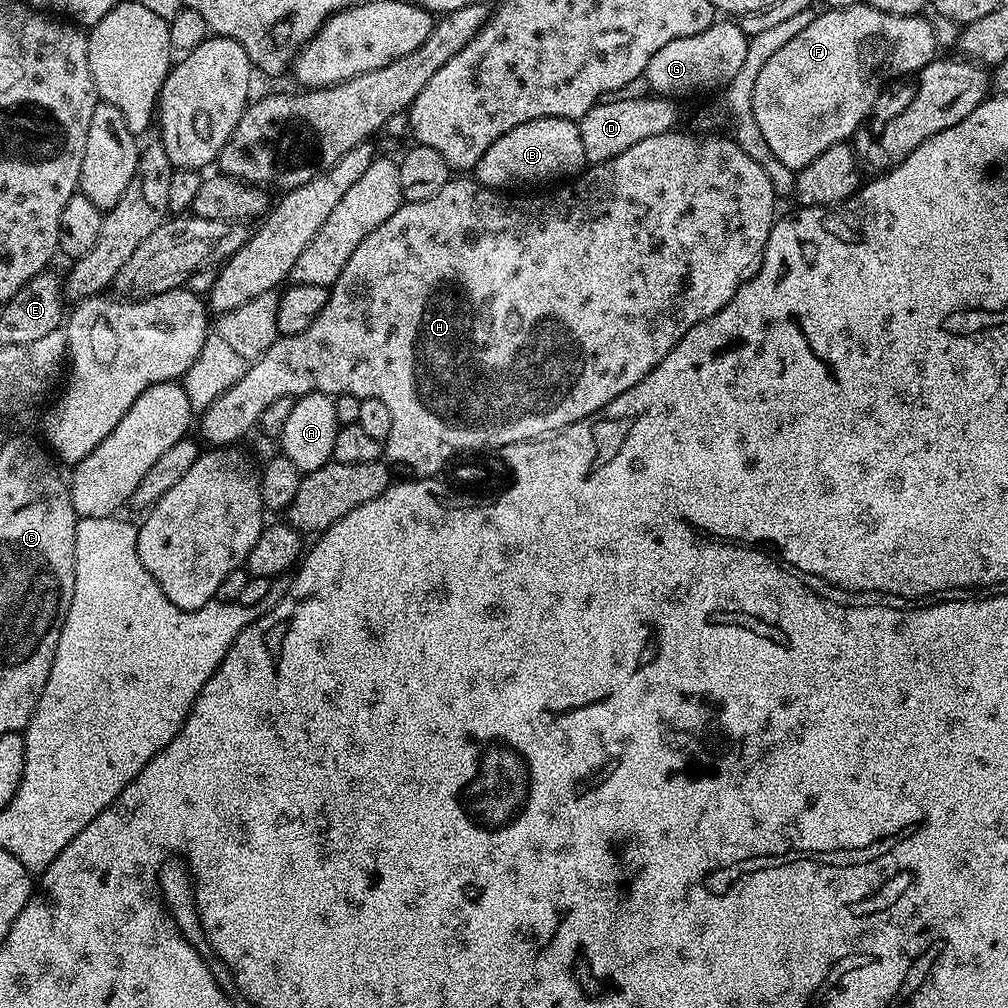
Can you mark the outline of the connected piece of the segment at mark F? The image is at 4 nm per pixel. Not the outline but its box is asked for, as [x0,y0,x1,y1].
[754,2,938,170]

